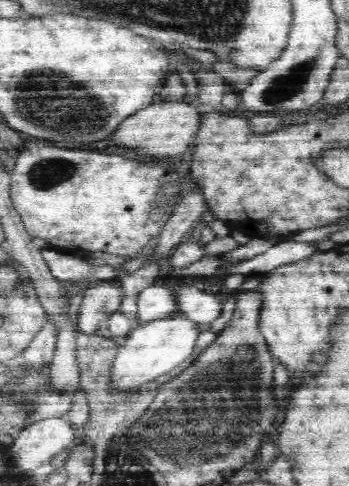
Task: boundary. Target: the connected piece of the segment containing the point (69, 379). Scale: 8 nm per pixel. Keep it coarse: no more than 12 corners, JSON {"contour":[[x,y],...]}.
{"contour":[[69,319],[59,326],[51,384],[71,393],[79,384]]}

